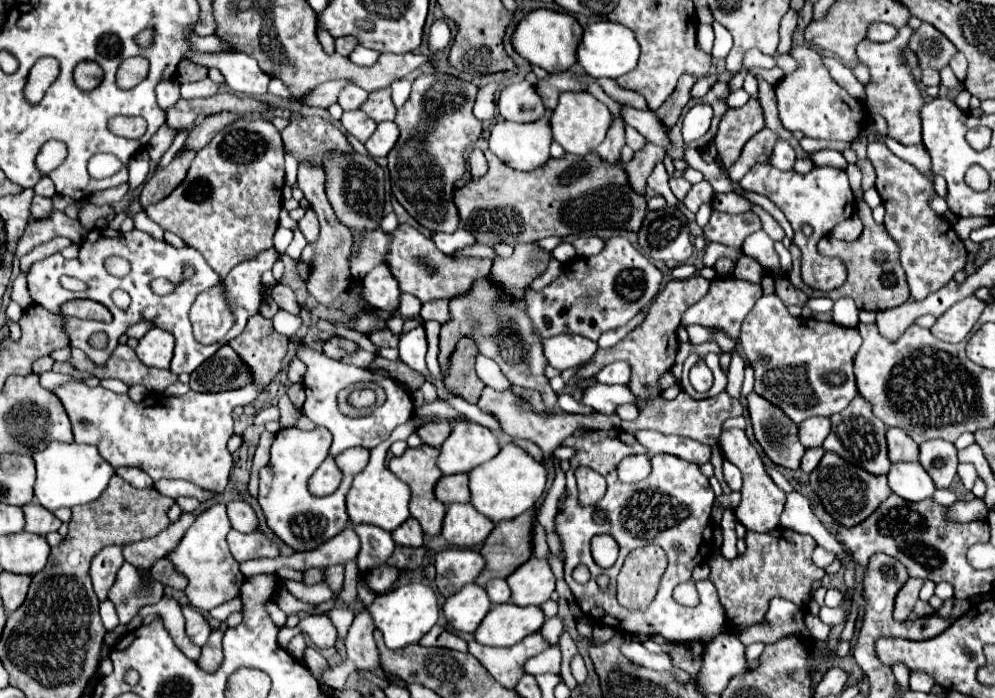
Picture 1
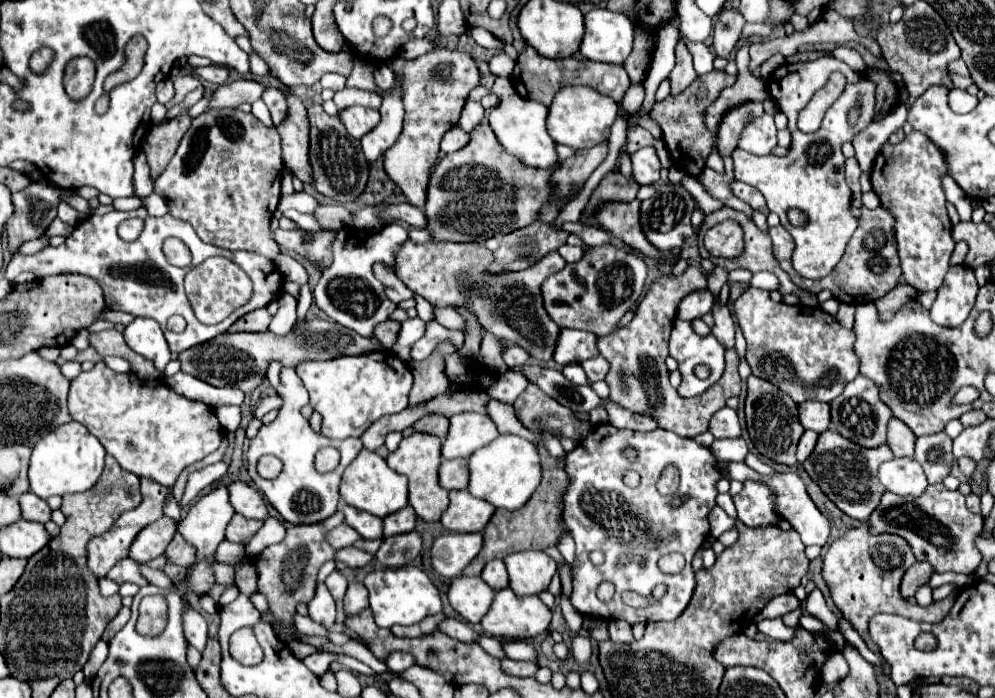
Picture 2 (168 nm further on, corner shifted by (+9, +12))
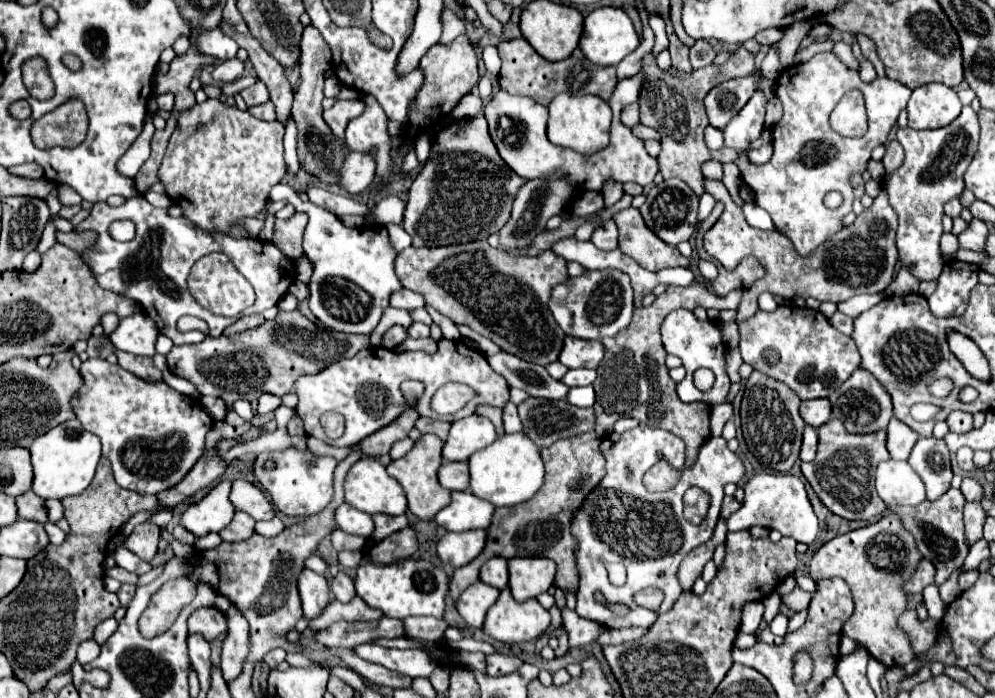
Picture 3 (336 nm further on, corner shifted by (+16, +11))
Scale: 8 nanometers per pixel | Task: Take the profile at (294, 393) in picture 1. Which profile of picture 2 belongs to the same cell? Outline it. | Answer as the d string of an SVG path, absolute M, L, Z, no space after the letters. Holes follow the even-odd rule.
M289 367L281 369L277 395L283 397L283 407L279 409L279 417L273 423L263 425L259 429L259 433L251 439L251 445L249 445L249 451L247 451L247 471L249 471L249 477L253 479L253 483L257 485L257 489L267 497L267 501L279 511L279 515L285 521L289 521L293 525L313 525L313 523L319 523L319 521L331 517L337 511L341 475L343 475L345 467L357 457L363 443L361 443L361 439L353 439L353 437L345 439L345 441L333 441L333 439L325 437L323 433L317 433L317 431L311 429L309 421L299 413L299 409L309 403L309 395L307 395L307 389L303 387L303 383L299 381L295 369L289 369ZM323 445L331 445L331 447L339 449L339 453L341 453L339 467L333 473L327 473L327 475L317 473L315 467L313 467L315 453ZM267 453L279 457L281 463L283 463L283 471L271 481L261 479L255 471L257 459L261 455L267 455Z

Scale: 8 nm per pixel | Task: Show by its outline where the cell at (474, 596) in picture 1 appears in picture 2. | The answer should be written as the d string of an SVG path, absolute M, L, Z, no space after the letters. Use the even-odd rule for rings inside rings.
M459 575L451 579L447 599L453 611L457 611L467 623L475 625L487 613L495 591L481 577Z

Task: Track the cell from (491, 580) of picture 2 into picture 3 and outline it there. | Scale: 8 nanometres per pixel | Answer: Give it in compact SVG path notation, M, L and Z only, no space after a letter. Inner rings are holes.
M502 556L488 560L480 570L480 580L498 588L498 590L506 588L506 584L508 584L508 560Z

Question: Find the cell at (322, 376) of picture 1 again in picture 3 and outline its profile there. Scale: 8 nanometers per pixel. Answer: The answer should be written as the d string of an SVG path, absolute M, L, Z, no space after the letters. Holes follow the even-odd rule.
M442 338L442 340L438 340L438 350L434 354L428 354L424 350L398 354L394 350L388 350L388 348L370 346L370 348L362 350L360 354L356 354L350 360L340 360L340 362L328 366L320 374L298 378L296 388L294 388L298 398L300 398L300 402L296 406L296 414L302 418L304 430L306 430L308 436L314 436L314 438L318 438L318 440L322 440L322 442L326 442L330 446L338 446L338 448L340 446L354 446L362 438L374 434L376 430L380 430L380 428L384 428L388 424L392 424L410 406L408 400L404 398L402 390L400 390L400 384L404 380L420 380L424 384L424 394L420 398L416 398L412 406L416 408L416 412L420 416L434 418L434 420L436 420L436 414L432 414L432 410L430 410L432 394L444 382L462 382L462 384L472 386L478 392L478 396L468 406L464 406L464 410L444 418L448 422L456 422L456 420L460 420L464 416L476 414L476 408L482 406L482 404L504 408L506 402L510 400L508 382L488 366L482 352L474 350L472 346L466 346L462 340L446 340L446 338ZM324 412L344 414L346 432L344 432L344 436L340 440L326 438L324 430L320 428L318 418Z

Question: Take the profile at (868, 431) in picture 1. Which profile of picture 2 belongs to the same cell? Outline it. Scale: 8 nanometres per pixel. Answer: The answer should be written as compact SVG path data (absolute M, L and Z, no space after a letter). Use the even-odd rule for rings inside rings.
M857 375L851 383L847 383L845 391L831 403L831 429L865 449L875 449L885 443L887 421L891 417L891 409L887 409L887 405L879 401L879 391L875 383L867 381L867 377L863 375Z

